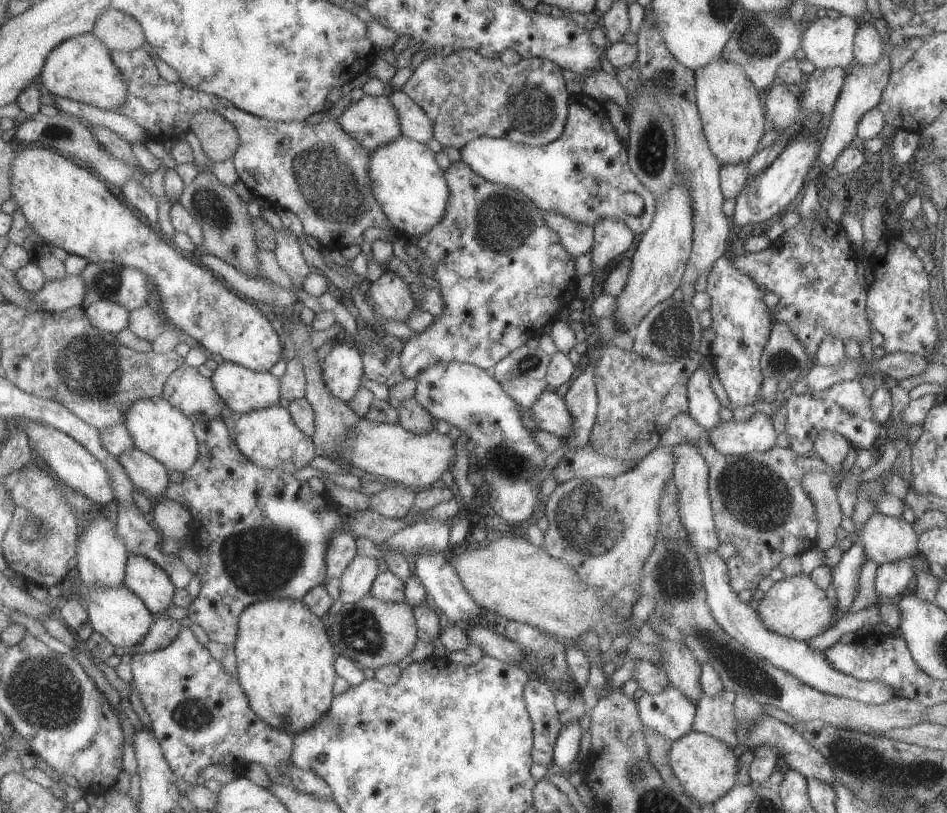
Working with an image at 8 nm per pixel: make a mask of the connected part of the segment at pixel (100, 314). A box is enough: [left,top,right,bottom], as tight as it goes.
[88,300,130,334]

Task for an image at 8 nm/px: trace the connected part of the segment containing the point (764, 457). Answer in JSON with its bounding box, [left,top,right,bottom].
[661,413,841,593]

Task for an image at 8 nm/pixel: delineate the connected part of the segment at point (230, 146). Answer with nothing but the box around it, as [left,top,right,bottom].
[190,110,241,163]

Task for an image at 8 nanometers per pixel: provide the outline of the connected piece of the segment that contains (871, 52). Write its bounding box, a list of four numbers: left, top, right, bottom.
[853,19,882,65]

